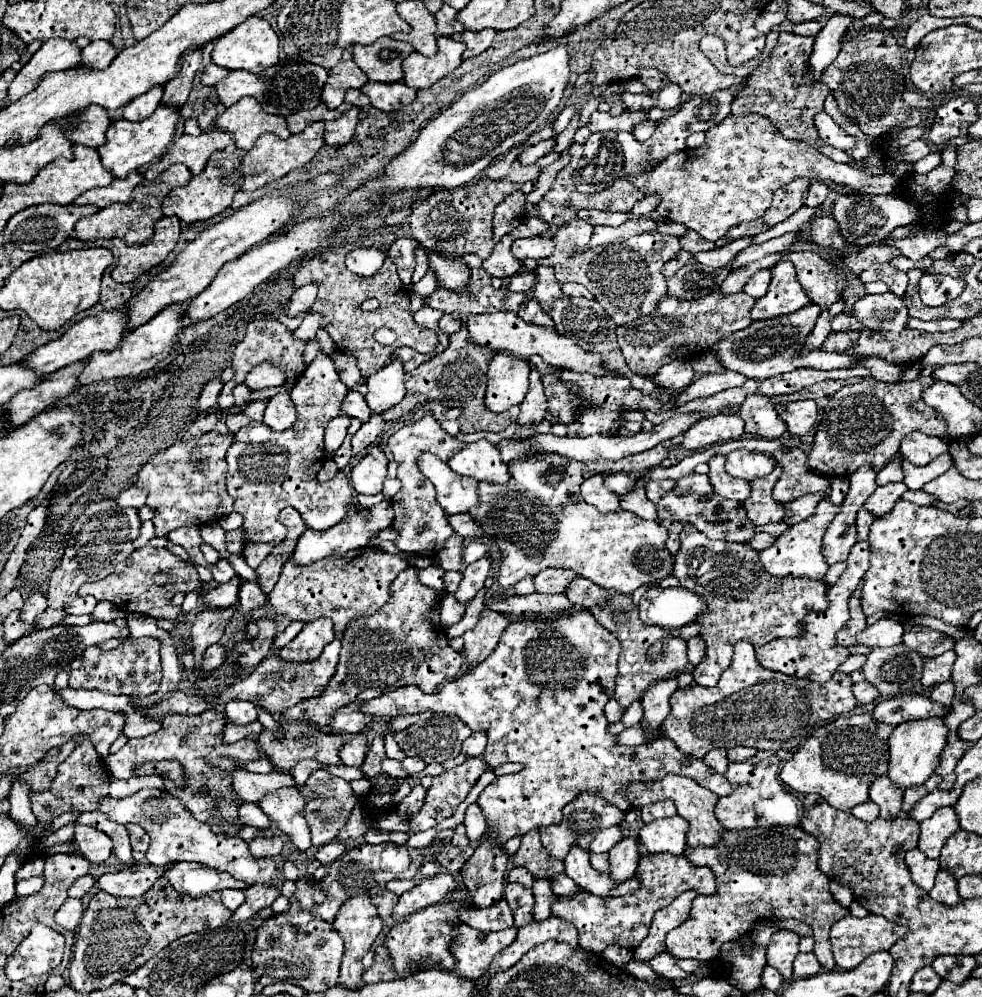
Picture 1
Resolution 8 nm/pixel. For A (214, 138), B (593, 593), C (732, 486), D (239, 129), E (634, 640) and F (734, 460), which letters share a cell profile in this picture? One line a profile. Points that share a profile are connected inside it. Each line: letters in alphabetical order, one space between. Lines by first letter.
A
B E
C
D
F

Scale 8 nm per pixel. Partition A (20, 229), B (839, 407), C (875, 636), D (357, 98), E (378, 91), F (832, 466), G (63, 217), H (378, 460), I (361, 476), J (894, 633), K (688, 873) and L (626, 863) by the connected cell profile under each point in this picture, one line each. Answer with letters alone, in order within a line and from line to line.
A G
B F
C J
D
E
H I
K
L

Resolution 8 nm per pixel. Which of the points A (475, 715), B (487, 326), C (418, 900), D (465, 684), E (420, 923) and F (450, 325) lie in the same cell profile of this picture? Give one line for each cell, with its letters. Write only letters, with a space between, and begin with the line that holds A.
A D
B
C
E
F

